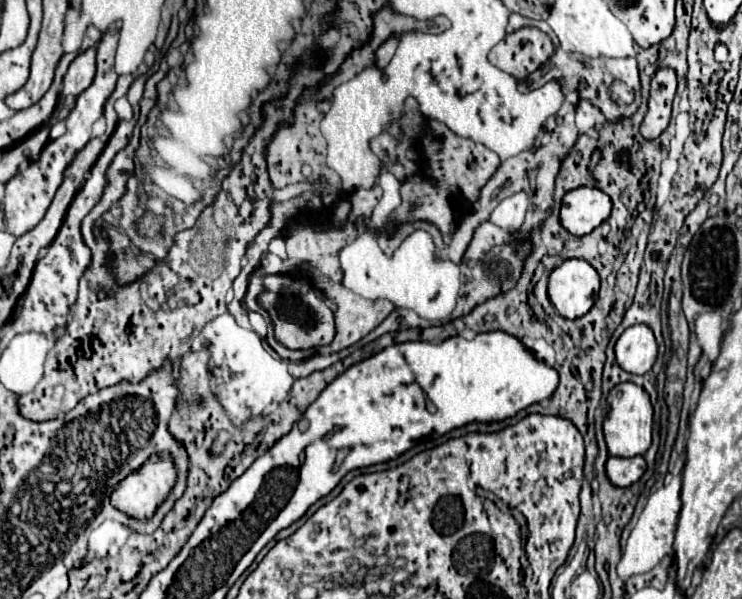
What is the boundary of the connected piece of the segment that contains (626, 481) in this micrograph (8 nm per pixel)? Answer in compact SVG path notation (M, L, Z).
M641 455L637 457L609 457L605 463L607 477L615 487L629 487L637 483L645 471L645 459Z

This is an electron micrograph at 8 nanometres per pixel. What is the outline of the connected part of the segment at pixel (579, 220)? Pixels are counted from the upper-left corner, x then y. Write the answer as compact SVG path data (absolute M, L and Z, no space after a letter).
M577 187L563 197L561 225L581 237L599 227L611 213L611 199L597 187Z

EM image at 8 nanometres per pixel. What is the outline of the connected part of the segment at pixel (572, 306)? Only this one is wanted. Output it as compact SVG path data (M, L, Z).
M567 259L549 277L549 299L565 319L583 317L599 291L597 271L583 259Z

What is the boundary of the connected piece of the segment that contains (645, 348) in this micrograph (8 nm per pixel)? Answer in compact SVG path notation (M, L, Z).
M633 325L615 343L615 357L623 371L633 375L647 373L657 357L657 343L647 325Z

